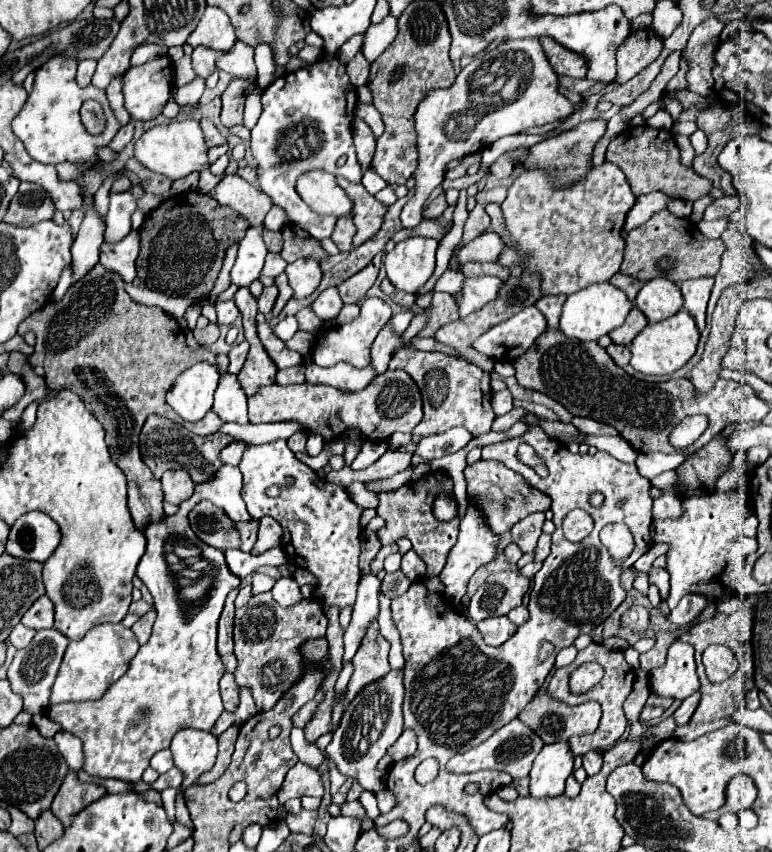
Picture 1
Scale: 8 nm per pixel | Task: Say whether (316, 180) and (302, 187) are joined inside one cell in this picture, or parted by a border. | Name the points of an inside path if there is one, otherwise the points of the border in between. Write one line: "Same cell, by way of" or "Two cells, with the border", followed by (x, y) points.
Same cell, by way of (309, 184)

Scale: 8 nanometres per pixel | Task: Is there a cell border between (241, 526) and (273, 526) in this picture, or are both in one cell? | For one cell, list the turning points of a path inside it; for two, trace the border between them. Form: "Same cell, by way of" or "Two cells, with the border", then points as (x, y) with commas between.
Two cells, with the border (252, 552), (253, 547), (255, 547), (255, 545), (258, 543), (258, 530), (260, 525), (260, 521), (258, 520), (258, 518)

